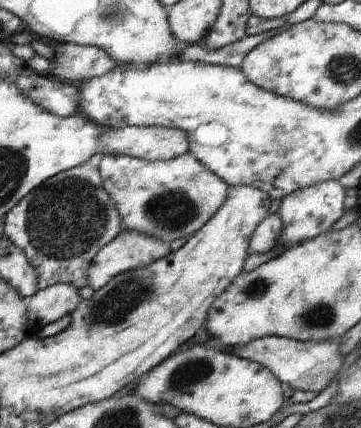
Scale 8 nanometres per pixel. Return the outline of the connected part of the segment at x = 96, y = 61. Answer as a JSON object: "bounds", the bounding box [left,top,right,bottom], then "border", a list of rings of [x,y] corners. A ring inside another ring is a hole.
{"bounds":[49,43,116,81],"border":[[[58,43],[52,47],[54,55],[50,59],[49,75],[56,75],[62,79],[70,79],[70,81],[88,81],[94,77],[100,77],[102,74],[108,73],[114,69],[116,61],[110,59],[110,55],[106,55],[102,49],[92,46],[81,46],[78,44]]]}

